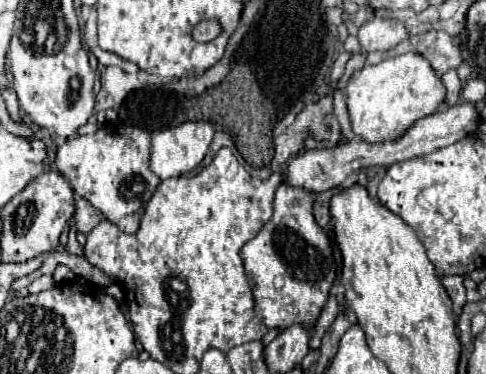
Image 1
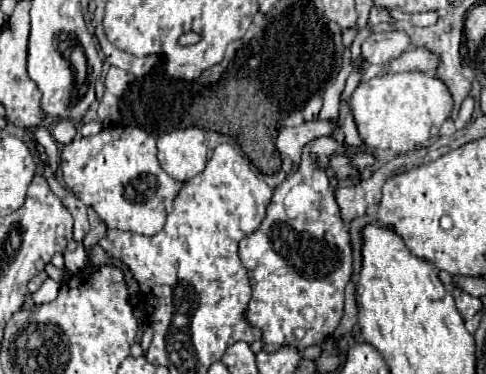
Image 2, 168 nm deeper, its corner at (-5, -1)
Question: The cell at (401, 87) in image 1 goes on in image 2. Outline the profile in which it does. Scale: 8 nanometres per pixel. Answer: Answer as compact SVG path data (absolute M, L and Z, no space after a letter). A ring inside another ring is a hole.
M407 71L377 75L359 83L351 95L349 107L367 149L391 149L395 153L407 153L439 133L443 121L451 115L453 99L447 85L435 75Z

